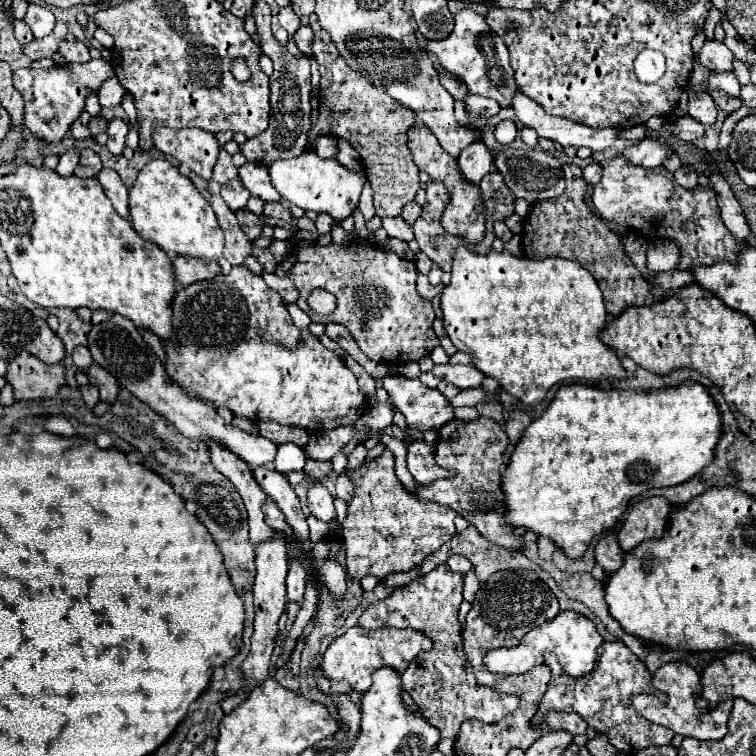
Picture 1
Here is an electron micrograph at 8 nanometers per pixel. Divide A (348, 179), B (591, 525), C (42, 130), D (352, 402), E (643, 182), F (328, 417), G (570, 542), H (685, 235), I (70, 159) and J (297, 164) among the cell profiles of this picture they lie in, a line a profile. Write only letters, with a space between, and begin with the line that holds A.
A J
B G
C
D F
E H
I

